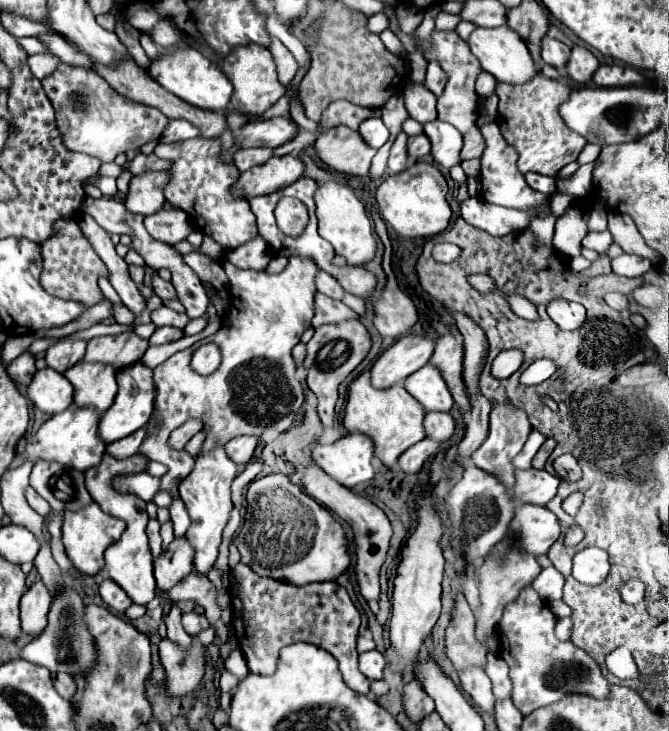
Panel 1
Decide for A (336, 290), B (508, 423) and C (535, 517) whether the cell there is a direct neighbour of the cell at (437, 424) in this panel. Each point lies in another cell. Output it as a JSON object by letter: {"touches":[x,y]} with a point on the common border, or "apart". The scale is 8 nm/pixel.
{"A":"apart","B":"apart","C":"apart"}

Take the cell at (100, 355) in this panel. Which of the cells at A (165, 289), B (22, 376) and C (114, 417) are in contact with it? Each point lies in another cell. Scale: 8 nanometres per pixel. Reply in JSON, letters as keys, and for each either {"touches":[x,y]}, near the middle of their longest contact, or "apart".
{"A":"apart","B":"apart","C":{"touches":[128,365]}}

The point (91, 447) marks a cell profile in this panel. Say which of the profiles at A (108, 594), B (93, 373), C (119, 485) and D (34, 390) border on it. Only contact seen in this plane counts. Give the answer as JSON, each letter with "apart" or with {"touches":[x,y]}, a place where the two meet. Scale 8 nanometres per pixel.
{"A":"apart","B":{"touches":[90,406]},"C":"apart","D":{"touches":[62,411]}}

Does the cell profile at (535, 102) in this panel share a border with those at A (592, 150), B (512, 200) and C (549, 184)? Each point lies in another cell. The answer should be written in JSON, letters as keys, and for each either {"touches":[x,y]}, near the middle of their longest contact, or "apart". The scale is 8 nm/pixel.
{"A":{"touches":[581,151]},"B":{"touches":[512,146]},"C":{"touches":[541,173]}}

